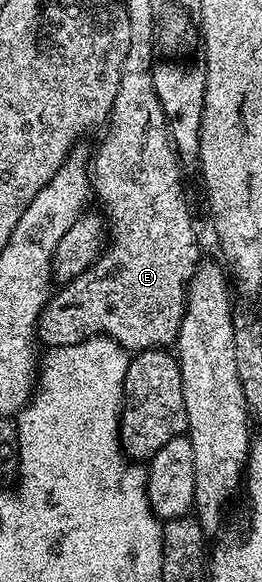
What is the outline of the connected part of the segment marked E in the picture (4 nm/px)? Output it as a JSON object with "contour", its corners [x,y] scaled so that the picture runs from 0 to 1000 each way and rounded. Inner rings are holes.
{"contour":[[[481,82],[481,96],[466,103],[466,124],[450,137],[450,165],[435,165],[427,194],[405,210],[416,223],[397,230],[397,246],[366,258],[366,273],[347,273],[347,325],[382,338],[389,366],[405,376],[408,416],[382,433],[363,454],[313,474],[298,474],[275,485],[240,486],[187,510],[183,521],[168,526],[168,534],[153,538],[153,552],[137,557],[137,579],[156,589],[168,588],[183,598],[298,591],[336,581],[363,581],[366,576],[393,576],[401,581],[427,581],[473,603],[531,605],[542,601],[607,601],[641,598],[668,589],[687,558],[702,548],[702,524],[718,514],[718,485],[733,479],[733,469],[771,447],[763,438],[763,416],[748,411],[748,388],[733,383],[733,361],[718,356],[718,344],[702,337],[702,316],[687,309],[687,290],[695,280],[672,268],[672,259],[656,254],[656,237],[641,230],[641,208],[618,192],[618,179],[603,179],[603,158],[588,158],[588,137],[580,136],[580,119],[565,115],[565,93],[534,93],[534,86],[496,86]]]}

